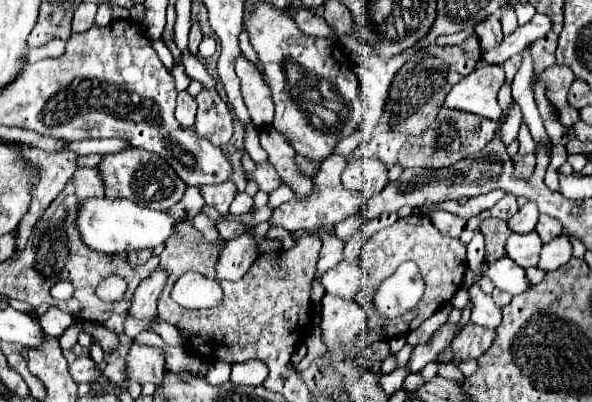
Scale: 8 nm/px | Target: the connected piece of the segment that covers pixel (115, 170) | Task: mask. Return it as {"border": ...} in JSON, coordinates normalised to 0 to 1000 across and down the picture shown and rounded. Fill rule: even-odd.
{"border":[[[220,368],[203,383],[179,383],[166,418],[176,438],[179,493],[216,493],[257,522],[284,522],[301,507],[314,478],[314,458],[291,423],[291,413],[284,413],[270,388],[236,368]]]}

